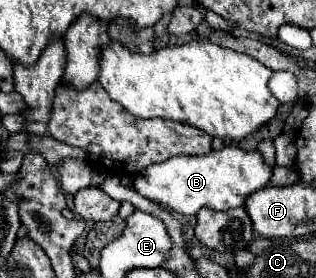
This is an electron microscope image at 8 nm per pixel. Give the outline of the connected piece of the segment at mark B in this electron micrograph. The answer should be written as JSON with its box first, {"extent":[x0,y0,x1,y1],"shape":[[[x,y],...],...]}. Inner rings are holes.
{"extent":[135,147,273,215],"shape":[[[239,147],[211,149],[205,157],[171,157],[165,163],[147,167],[137,179],[135,189],[151,199],[167,205],[171,211],[181,215],[197,215],[201,207],[211,207],[213,211],[227,211],[241,207],[249,193],[255,193],[271,181],[273,167],[265,163],[259,151],[245,151]],[[265,175],[265,181],[263,181]]]}

